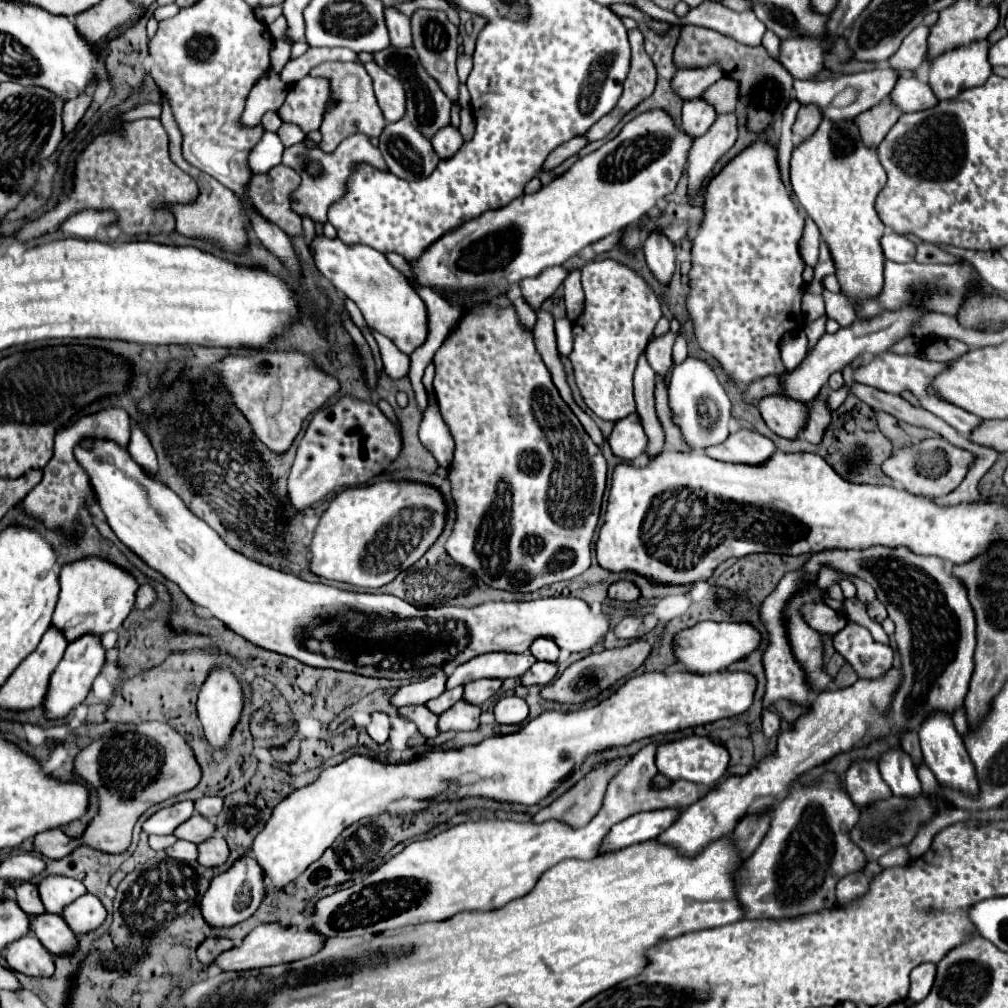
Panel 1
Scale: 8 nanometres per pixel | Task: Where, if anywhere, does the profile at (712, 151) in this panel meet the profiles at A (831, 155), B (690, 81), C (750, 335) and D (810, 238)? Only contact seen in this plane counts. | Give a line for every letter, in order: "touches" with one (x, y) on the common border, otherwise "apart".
A: apart
B: apart
C: touches (705, 183)
D: apart

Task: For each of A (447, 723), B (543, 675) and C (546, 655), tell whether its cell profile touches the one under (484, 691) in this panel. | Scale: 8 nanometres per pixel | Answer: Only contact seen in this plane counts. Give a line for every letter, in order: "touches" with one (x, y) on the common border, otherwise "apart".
A: touches (470, 702)
B: apart
C: apart

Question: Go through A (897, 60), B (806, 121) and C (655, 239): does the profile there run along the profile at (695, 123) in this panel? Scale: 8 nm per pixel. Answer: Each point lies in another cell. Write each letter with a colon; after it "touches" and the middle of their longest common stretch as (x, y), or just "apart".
A: apart
B: apart
C: apart

